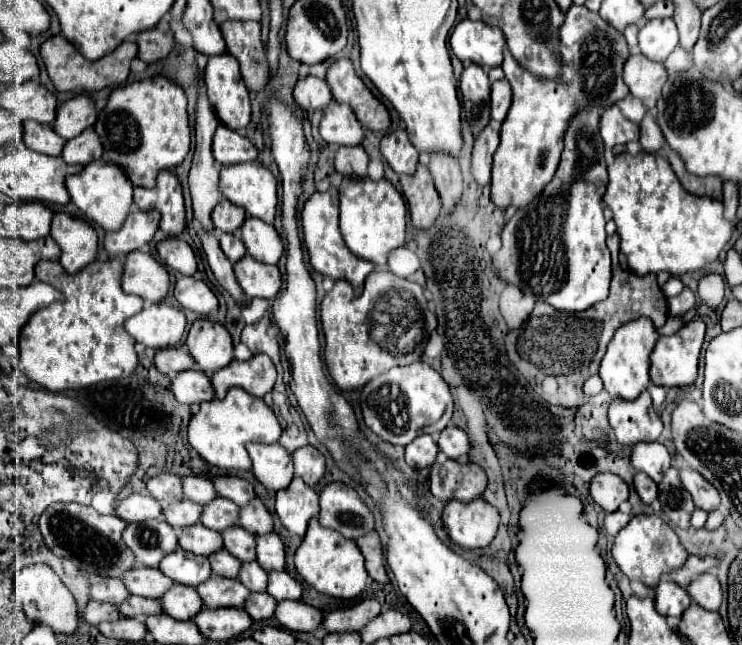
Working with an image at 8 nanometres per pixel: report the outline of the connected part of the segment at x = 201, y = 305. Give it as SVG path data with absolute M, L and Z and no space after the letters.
M179 277L175 283L175 299L181 303L183 309L195 311L199 315L209 315L217 309L215 293L203 283L193 277Z

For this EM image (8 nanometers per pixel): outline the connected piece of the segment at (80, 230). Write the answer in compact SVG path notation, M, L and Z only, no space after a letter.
M55 213L51 221L51 237L61 247L59 263L67 273L77 273L97 255L97 233L77 215Z

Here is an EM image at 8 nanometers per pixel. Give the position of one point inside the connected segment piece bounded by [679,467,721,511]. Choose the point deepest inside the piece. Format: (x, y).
(703, 493)

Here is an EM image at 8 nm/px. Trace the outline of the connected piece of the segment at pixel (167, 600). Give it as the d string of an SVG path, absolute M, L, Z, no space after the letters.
M173 583L173 587L165 591L159 601L163 613L173 619L193 619L195 611L201 611L203 607L203 601L199 599L199 595L195 595L195 589L179 583Z

